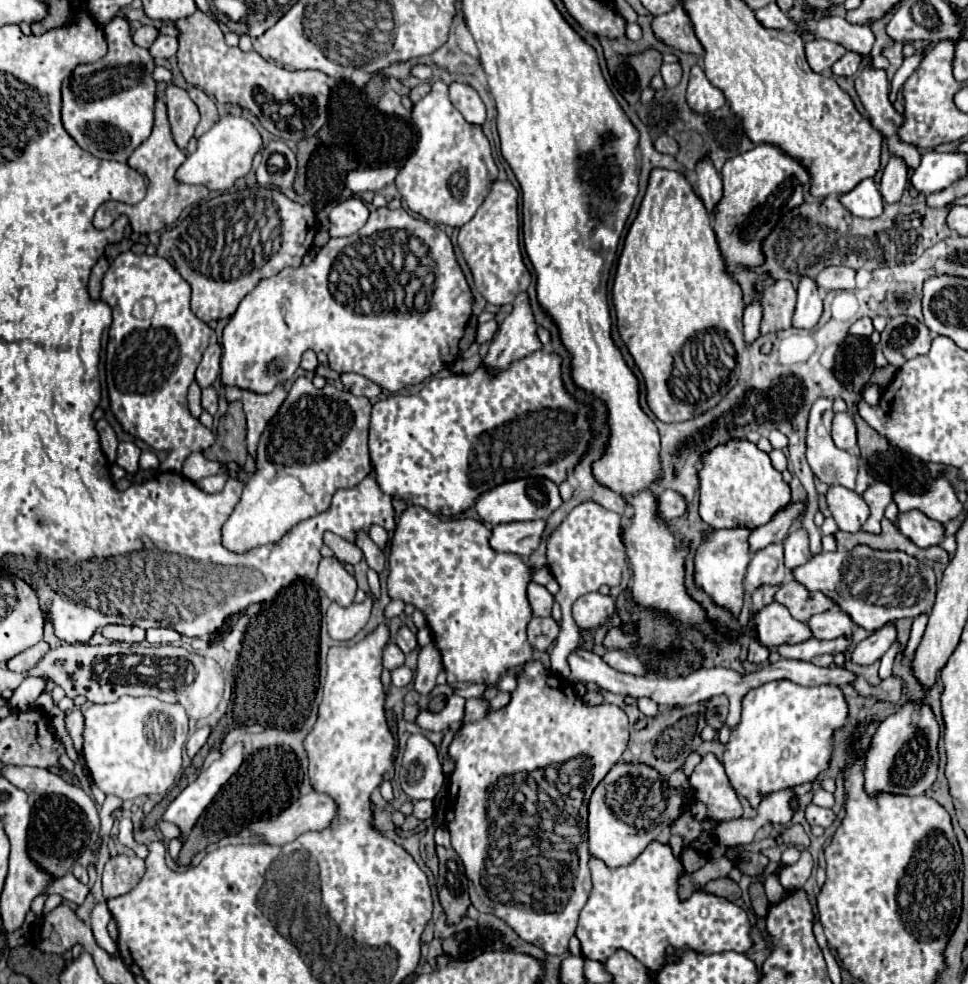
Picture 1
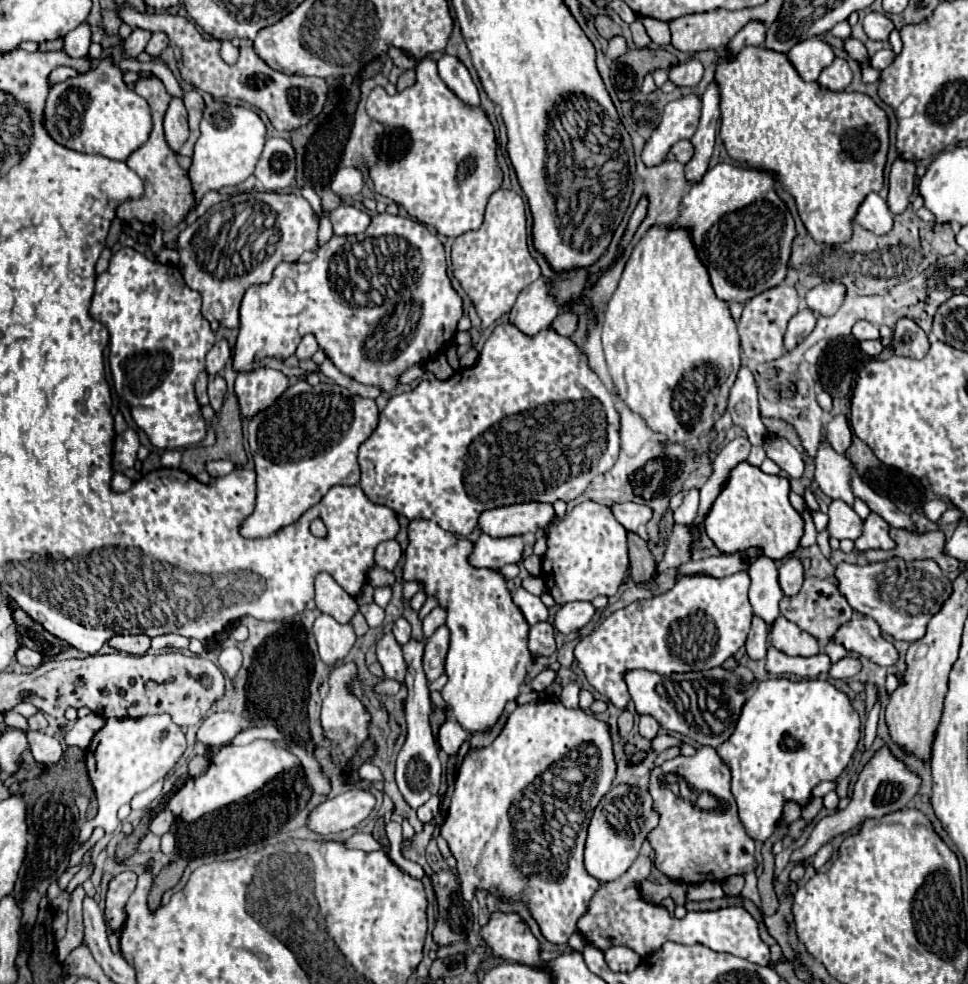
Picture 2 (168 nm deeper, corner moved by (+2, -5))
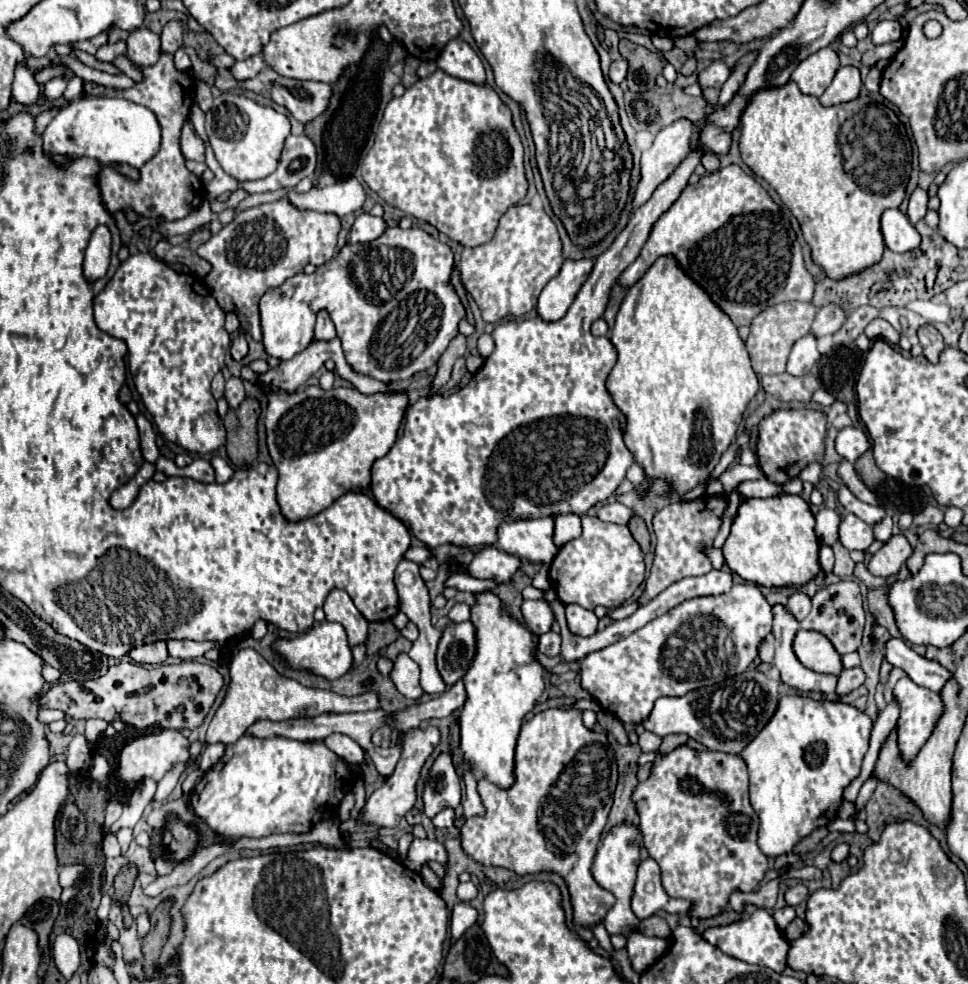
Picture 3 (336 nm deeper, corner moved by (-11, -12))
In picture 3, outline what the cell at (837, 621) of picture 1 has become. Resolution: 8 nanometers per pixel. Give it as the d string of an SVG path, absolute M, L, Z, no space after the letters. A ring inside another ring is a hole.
M892 638L886 644L886 660L892 666L902 668L918 686L924 686L932 692L942 692L944 684L952 680L952 672L948 672L942 664L938 664L936 660L918 656L898 638Z

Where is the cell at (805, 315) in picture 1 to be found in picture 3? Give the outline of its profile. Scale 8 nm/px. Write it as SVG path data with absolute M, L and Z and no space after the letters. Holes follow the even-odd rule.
M808 334L792 346L792 352L790 352L788 364L786 364L786 372L792 376L806 376L818 362L818 358L820 358L820 354L816 350L816 338L812 334Z

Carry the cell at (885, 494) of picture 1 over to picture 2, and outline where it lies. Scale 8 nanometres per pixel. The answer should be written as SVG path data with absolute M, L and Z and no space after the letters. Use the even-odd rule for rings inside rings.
M869 513L863 525L863 535L855 541L857 551L867 551L867 549L893 549L895 543L889 537L889 525L879 517L877 513Z

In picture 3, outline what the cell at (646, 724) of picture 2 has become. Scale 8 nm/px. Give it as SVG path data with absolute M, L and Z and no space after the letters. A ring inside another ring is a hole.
M644 732L644 734L638 738L638 744L640 744L642 752L658 752L660 742L662 742L662 738L656 736L656 734L652 734L652 732Z

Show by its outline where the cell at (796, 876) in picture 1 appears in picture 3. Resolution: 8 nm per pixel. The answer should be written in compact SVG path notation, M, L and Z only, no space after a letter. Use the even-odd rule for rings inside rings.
M796 884L796 886L788 888L786 894L784 894L786 904L792 906L792 908L796 908L796 906L798 906L802 900L806 900L806 898L808 898L808 890L806 890L804 884Z

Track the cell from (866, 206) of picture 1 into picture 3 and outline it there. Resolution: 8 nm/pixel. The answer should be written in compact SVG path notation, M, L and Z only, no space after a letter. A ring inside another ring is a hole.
M886 210L882 214L882 234L892 252L910 252L920 246L920 234L900 210Z

